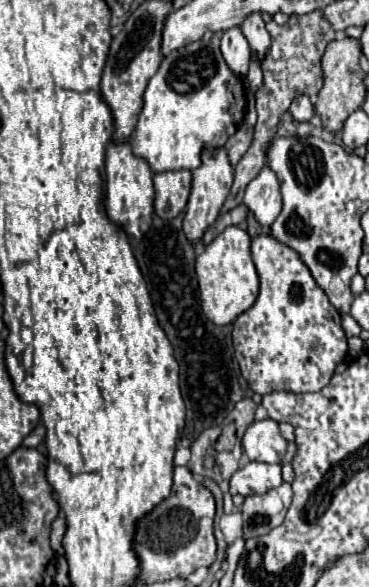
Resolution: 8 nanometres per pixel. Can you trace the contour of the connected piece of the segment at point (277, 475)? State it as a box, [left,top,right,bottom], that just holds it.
[231,463,283,497]

